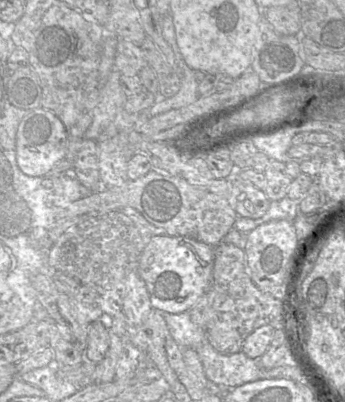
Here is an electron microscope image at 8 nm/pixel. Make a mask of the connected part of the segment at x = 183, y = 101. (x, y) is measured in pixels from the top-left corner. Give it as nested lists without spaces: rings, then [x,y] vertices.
[[[182,57],[177,65],[180,69],[181,87],[174,96],[156,101],[149,108],[151,117],[192,104],[199,97],[196,70],[192,70]]]

